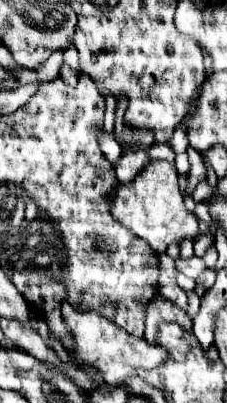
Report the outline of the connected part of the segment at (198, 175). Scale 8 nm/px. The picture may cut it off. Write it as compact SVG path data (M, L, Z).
M188 147L188 157L190 157L190 173L188 173L188 189L186 189L186 195L190 195L196 189L196 185L206 179L206 167L202 163L200 153L196 153L196 149Z

